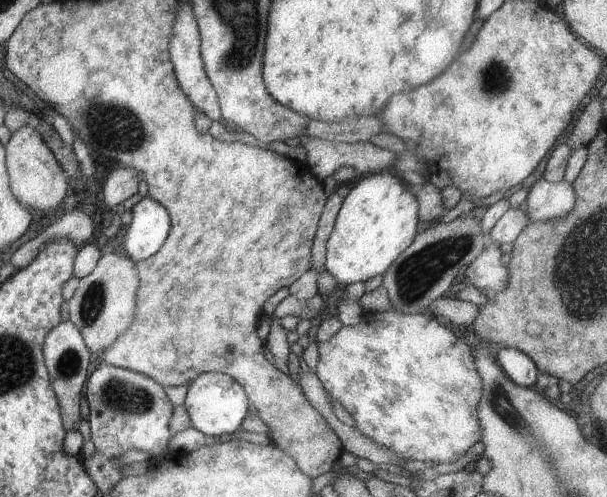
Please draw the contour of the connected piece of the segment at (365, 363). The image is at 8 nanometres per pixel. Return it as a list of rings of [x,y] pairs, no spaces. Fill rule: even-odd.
[[[395,311],[366,313],[361,322],[354,326],[342,326],[336,335],[326,342],[318,342],[319,364],[315,375],[321,380],[329,396],[339,401],[343,407],[352,415],[356,428],[364,435],[379,445],[390,449],[391,452],[401,456],[403,459],[417,459],[429,465],[439,463],[449,464],[457,461],[467,450],[478,441],[482,441],[482,427],[477,419],[478,404],[482,396],[482,379],[477,373],[475,355],[473,349],[457,337],[451,326],[441,325],[437,322],[435,315],[402,314]]]

